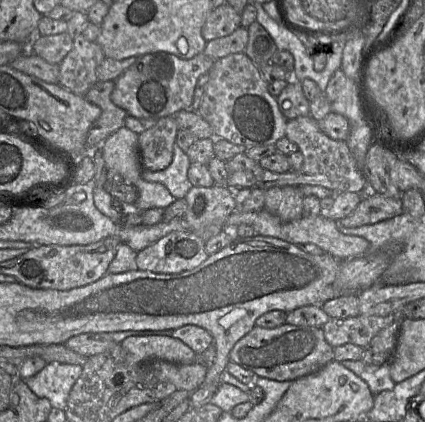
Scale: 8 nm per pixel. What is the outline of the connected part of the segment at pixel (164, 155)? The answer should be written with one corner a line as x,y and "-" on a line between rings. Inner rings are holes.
167,116
158,119
153,127
138,134
143,169
161,171
171,164
177,131
175,118

